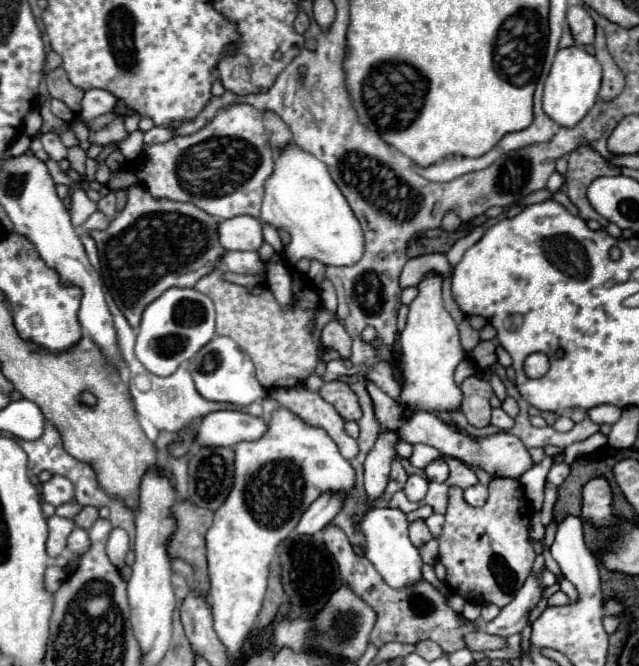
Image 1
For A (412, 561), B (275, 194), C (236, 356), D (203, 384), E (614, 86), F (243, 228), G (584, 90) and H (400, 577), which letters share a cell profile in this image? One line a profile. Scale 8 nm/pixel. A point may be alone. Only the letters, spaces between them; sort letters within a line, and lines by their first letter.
A H
B
C D
E
F
G

